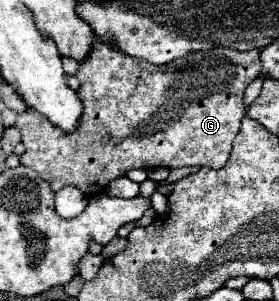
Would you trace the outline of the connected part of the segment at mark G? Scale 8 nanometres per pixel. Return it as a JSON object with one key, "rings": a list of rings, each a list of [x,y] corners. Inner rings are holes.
{"rings":[[[96,40],[90,58],[78,66],[76,74],[82,84],[78,96],[84,102],[84,114],[78,130],[74,134],[66,134],[54,128],[52,122],[46,122],[42,114],[34,114],[34,110],[18,114],[16,128],[22,132],[26,146],[20,162],[46,180],[54,192],[64,186],[76,186],[80,190],[86,186],[104,188],[108,182],[124,176],[132,168],[222,168],[230,158],[232,140],[236,138],[242,114],[246,112],[242,104],[244,90],[258,76],[258,54],[258,50],[238,52],[214,48],[202,54],[190,54],[166,66],[150,66],[148,62],[138,62],[138,58],[124,56],[120,50]]]}

